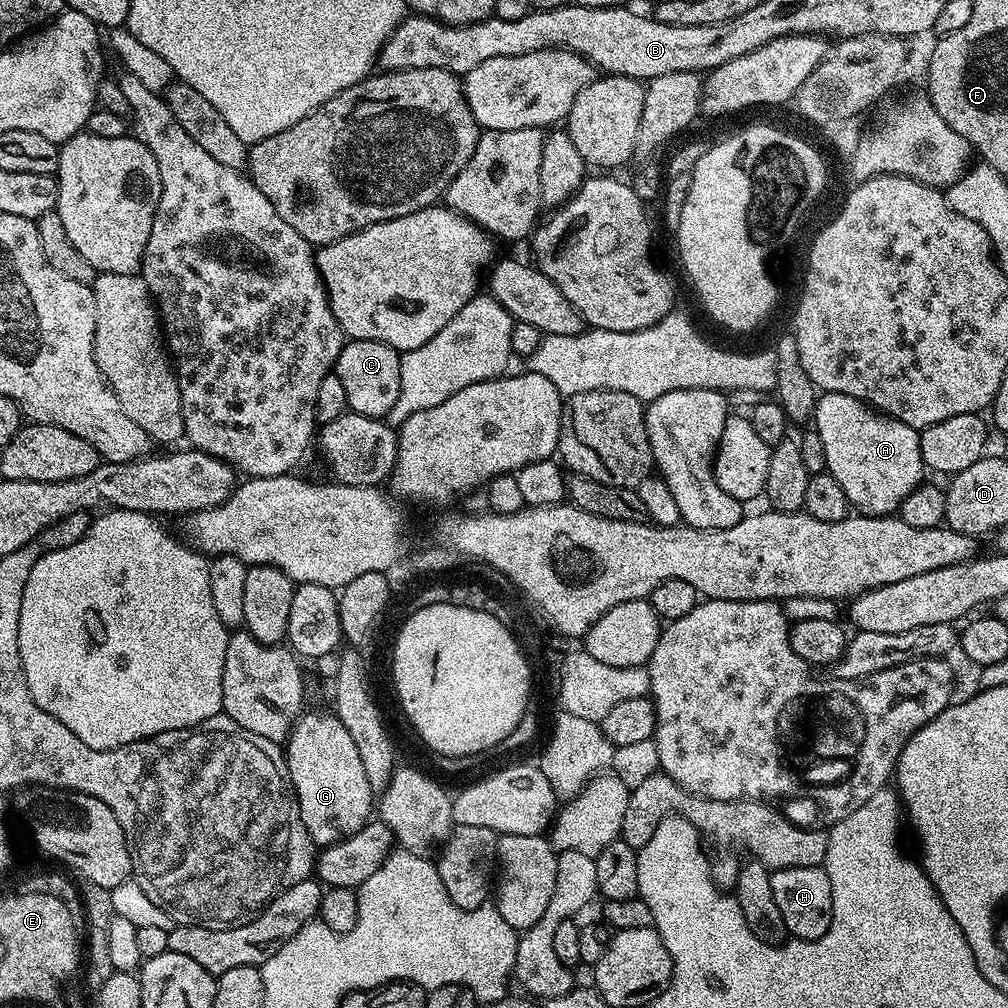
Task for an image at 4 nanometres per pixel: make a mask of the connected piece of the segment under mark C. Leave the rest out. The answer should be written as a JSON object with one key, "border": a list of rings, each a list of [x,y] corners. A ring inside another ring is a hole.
{"border":[[[349,339],[345,343],[336,359],[334,375],[342,381],[342,387],[346,389],[346,402],[351,411],[363,416],[387,417],[402,386],[400,358],[401,353],[386,346],[386,342]]]}

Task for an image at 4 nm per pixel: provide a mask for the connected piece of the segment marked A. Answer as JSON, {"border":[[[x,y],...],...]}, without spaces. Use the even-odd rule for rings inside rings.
{"border":[[[823,393],[816,401],[814,431],[826,450],[826,470],[862,516],[891,516],[926,476],[920,432],[876,411],[858,398]]]}

